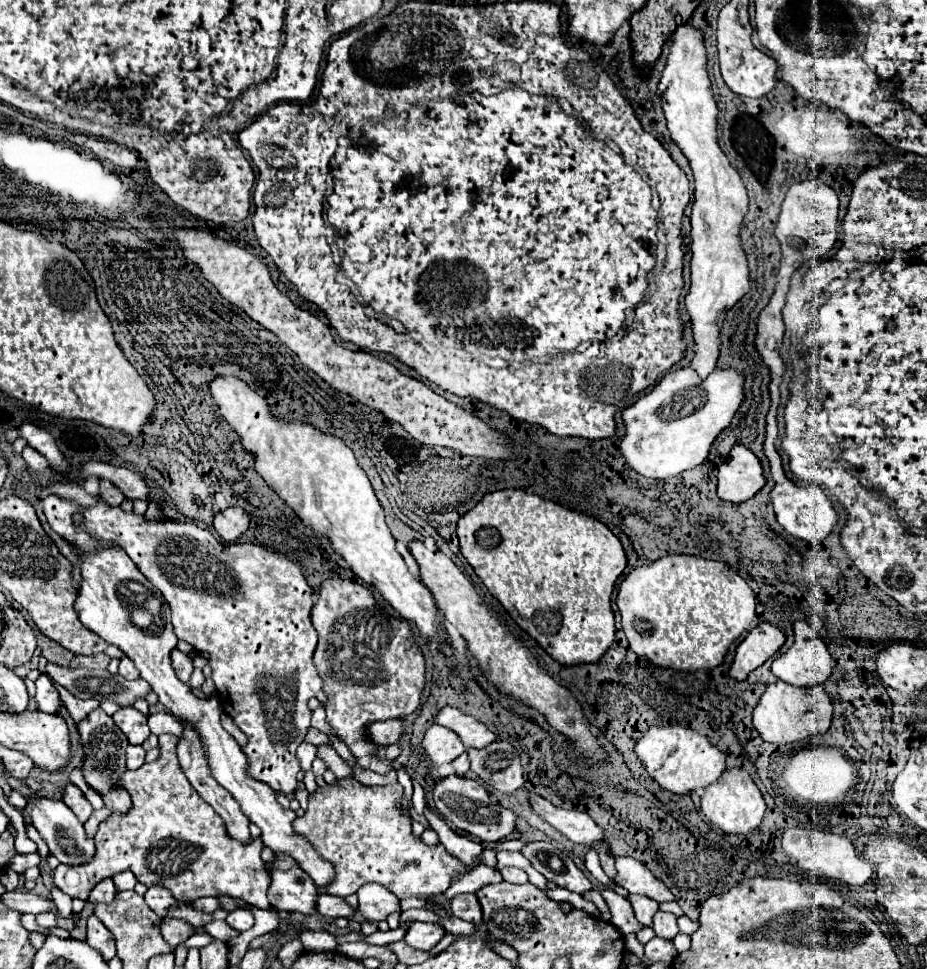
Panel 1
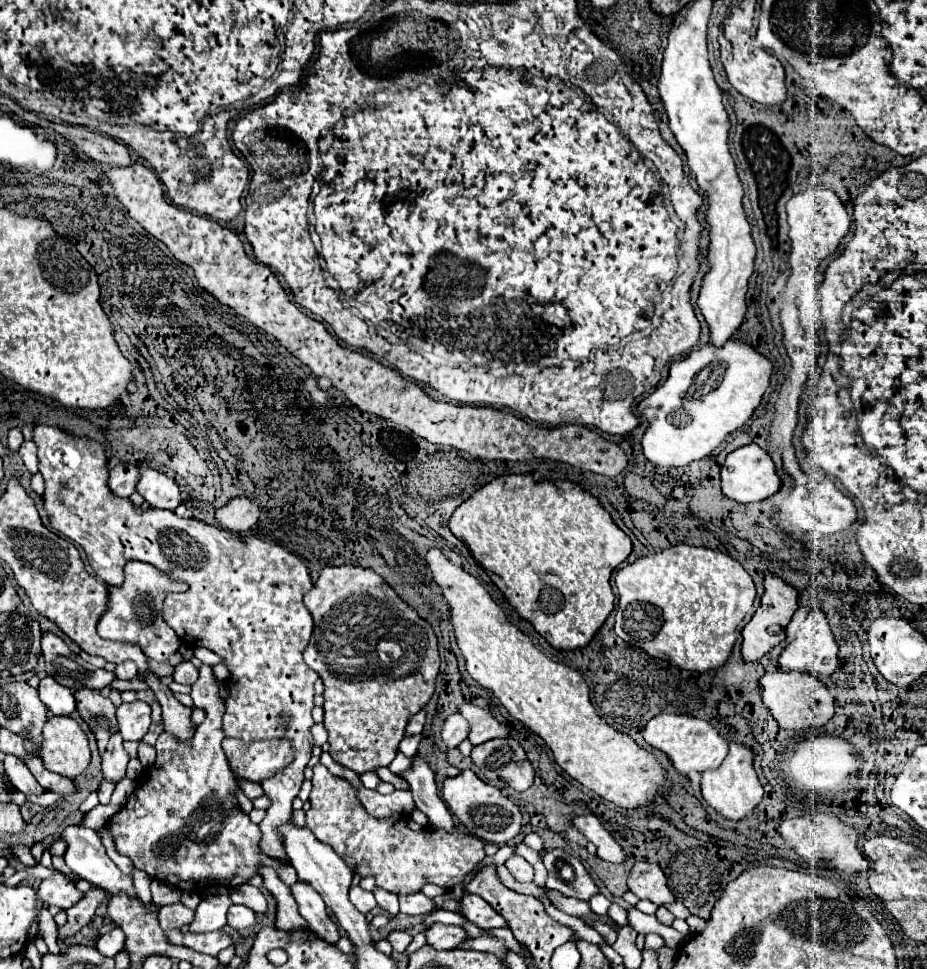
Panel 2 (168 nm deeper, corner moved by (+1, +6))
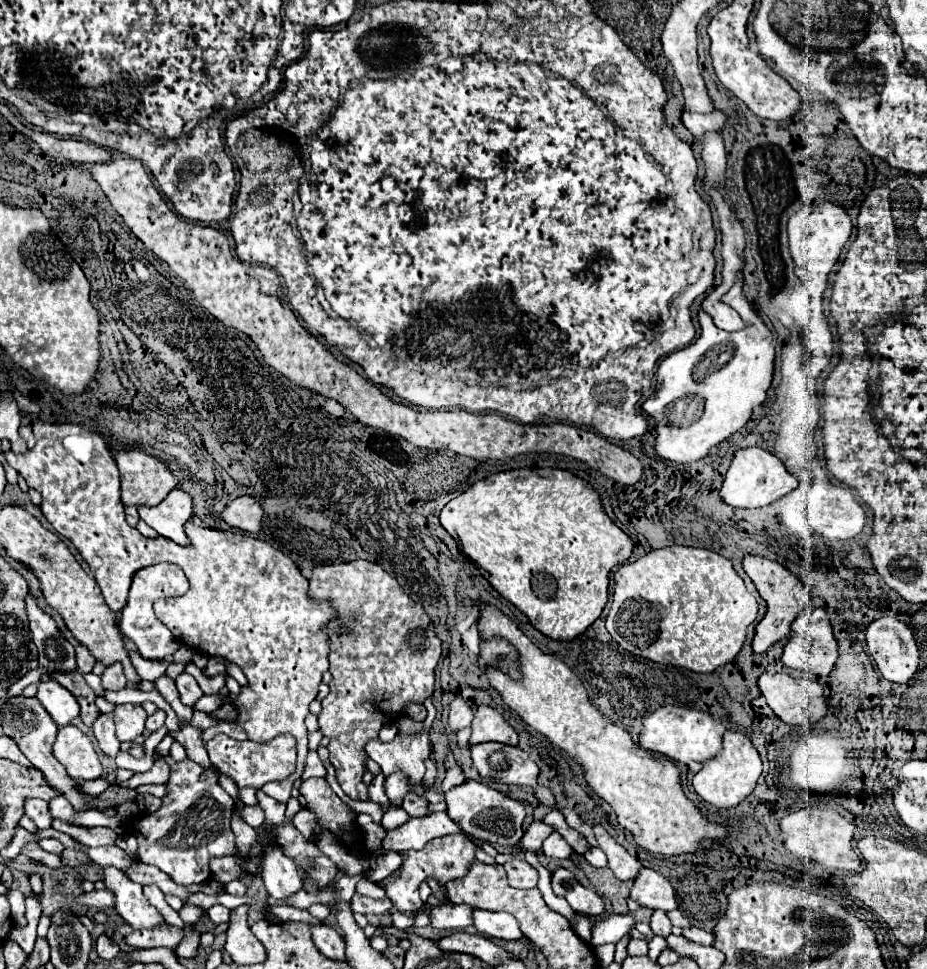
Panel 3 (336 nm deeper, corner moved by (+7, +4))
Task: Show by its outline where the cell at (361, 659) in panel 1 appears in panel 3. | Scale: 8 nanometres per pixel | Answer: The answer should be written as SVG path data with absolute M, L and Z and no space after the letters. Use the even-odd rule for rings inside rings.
M354 560L348 564L316 566L312 570L308 596L312 600L326 600L338 612L334 620L324 628L330 638L330 694L322 700L322 712L318 716L320 732L330 738L330 762L336 768L336 780L342 790L354 800L368 800L368 786L362 782L366 770L366 742L378 738L382 726L390 722L390 714L402 714L410 702L422 704L434 692L434 668L438 664L442 642L430 630L430 618L420 604L414 602L400 584L384 572L378 564L366 560Z

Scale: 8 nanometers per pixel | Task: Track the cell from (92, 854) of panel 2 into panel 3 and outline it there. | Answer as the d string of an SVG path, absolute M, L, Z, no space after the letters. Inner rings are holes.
M104 866L102 884L114 894L114 910L134 928L152 928L164 922L160 912L150 906L142 896L142 886L132 882L126 872L112 866Z

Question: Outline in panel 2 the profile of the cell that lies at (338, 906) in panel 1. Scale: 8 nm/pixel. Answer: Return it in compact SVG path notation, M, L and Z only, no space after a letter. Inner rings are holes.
M360 886L350 888L350 902L352 902L362 914L368 914L372 908L376 908L376 898L374 898L374 894L362 890Z

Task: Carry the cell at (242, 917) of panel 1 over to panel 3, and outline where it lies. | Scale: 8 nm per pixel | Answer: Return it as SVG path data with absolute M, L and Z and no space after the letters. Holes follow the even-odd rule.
M214 904L210 910L208 910L208 914L210 914L210 920L218 926L218 924L226 924L226 922L230 922L230 910L226 908L226 906L220 906L220 904Z

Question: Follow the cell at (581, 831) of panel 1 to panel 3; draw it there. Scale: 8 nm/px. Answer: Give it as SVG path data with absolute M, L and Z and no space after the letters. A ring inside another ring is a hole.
M600 824L594 826L594 836L598 848L604 850L604 854L608 856L608 868L614 872L614 876L618 880L634 880L642 864L634 856L630 856L620 844L616 844L616 840Z

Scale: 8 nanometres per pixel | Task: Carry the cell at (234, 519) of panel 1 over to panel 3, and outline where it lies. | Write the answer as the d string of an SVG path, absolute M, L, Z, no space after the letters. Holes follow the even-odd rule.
M238 496L220 512L220 520L232 528L256 534L262 522L262 508L252 496Z

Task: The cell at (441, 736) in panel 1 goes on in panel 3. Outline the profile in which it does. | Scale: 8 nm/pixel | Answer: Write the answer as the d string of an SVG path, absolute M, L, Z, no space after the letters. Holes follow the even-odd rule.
M454 698L452 704L450 704L450 714L448 714L448 726L450 726L450 730L458 732L462 728L468 728L472 718L474 718L472 708L462 698Z

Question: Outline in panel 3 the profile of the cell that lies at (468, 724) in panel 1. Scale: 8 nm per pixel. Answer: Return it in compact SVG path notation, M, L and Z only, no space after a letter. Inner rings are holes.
M478 706L474 712L472 720L472 736L470 736L470 746L482 744L482 742L502 742L516 746L518 744L518 734L514 728L490 706Z

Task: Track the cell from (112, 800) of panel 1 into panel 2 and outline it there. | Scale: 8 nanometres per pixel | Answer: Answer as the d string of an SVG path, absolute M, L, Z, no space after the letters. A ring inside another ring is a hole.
M112 732L112 738L108 740L106 752L102 754L102 774L104 780L122 780L126 776L126 764L130 760L128 752L122 746L122 736L120 732Z

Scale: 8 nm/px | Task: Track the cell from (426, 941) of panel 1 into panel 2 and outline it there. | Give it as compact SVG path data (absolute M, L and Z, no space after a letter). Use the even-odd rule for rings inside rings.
M434 924L426 930L428 944L436 946L436 950L454 950L458 948L464 940L470 936L462 926L444 926L444 924Z

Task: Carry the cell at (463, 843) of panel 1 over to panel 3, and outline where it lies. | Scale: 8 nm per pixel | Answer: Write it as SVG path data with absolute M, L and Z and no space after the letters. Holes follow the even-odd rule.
M428 730L414 736L396 736L388 744L372 740L366 744L366 752L382 768L384 776L390 776L392 772L402 772L408 776L408 784L414 794L426 794L422 778L426 770L426 758L430 758Z

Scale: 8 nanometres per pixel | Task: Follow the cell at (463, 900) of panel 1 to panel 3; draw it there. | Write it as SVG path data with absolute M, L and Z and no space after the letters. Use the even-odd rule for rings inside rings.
M474 908L472 920L480 934L496 936L496 938L504 938L504 940L522 938L518 922L514 920L514 916L510 916L506 912L488 912L488 910Z

